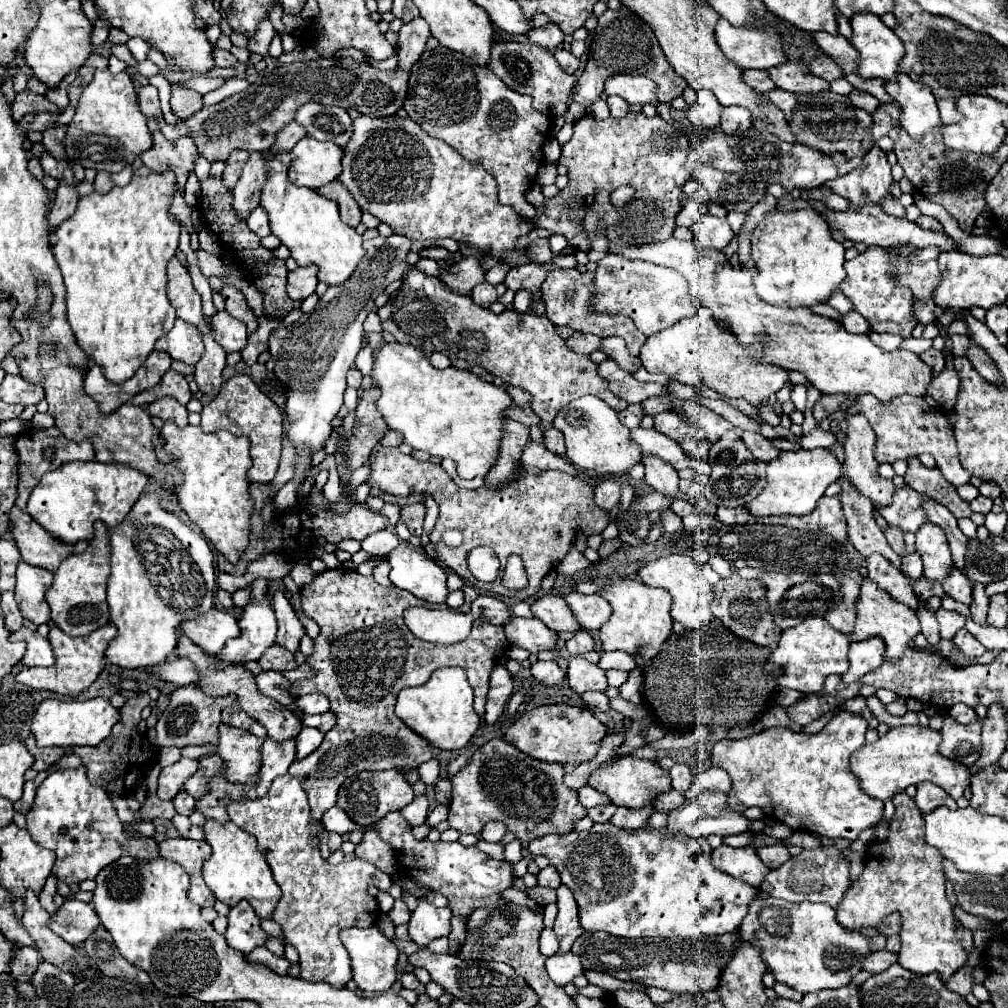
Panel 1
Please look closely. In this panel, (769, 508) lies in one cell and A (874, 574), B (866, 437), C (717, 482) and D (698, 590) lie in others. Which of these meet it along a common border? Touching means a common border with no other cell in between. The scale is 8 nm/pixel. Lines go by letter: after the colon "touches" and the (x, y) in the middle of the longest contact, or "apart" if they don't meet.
A: apart
B: touches (843, 468)
C: touches (763, 487)
D: apart

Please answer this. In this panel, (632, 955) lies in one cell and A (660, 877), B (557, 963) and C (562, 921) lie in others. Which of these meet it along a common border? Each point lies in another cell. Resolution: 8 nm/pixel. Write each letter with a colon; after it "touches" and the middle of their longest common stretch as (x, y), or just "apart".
A: touches (659, 936)
B: touches (579, 958)
C: touches (575, 939)

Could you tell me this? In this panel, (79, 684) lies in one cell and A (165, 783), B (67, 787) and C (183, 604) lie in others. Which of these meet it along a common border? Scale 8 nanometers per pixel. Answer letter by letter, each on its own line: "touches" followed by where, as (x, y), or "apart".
A: apart
B: apart
C: touches (112, 638)

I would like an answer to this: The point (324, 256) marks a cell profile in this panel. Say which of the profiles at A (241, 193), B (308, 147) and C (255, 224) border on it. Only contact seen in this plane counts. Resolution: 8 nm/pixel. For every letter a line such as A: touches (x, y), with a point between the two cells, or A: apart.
A: touches (264, 180)
B: touches (294, 182)
C: touches (267, 217)

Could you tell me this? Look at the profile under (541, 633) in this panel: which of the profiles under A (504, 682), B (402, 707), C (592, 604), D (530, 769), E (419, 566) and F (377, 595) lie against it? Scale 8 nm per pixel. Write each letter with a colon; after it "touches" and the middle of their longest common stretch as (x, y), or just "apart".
A: apart
B: apart
C: apart
D: apart
E: apart
F: touches (505, 635)

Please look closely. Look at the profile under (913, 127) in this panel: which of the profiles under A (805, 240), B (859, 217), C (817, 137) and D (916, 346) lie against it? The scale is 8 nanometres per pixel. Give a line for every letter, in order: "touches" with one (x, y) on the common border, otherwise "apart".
A: apart
B: apart
C: apart
D: apart

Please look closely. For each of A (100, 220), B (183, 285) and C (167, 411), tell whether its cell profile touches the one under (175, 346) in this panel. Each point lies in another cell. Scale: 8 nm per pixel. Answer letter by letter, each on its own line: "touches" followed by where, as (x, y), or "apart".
A: touches (164, 335)
B: touches (191, 324)
C: apart

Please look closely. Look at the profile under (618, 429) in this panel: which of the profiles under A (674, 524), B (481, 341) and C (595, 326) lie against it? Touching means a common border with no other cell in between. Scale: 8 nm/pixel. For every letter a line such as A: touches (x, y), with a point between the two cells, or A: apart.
A: apart
B: touches (582, 396)
C: apart

